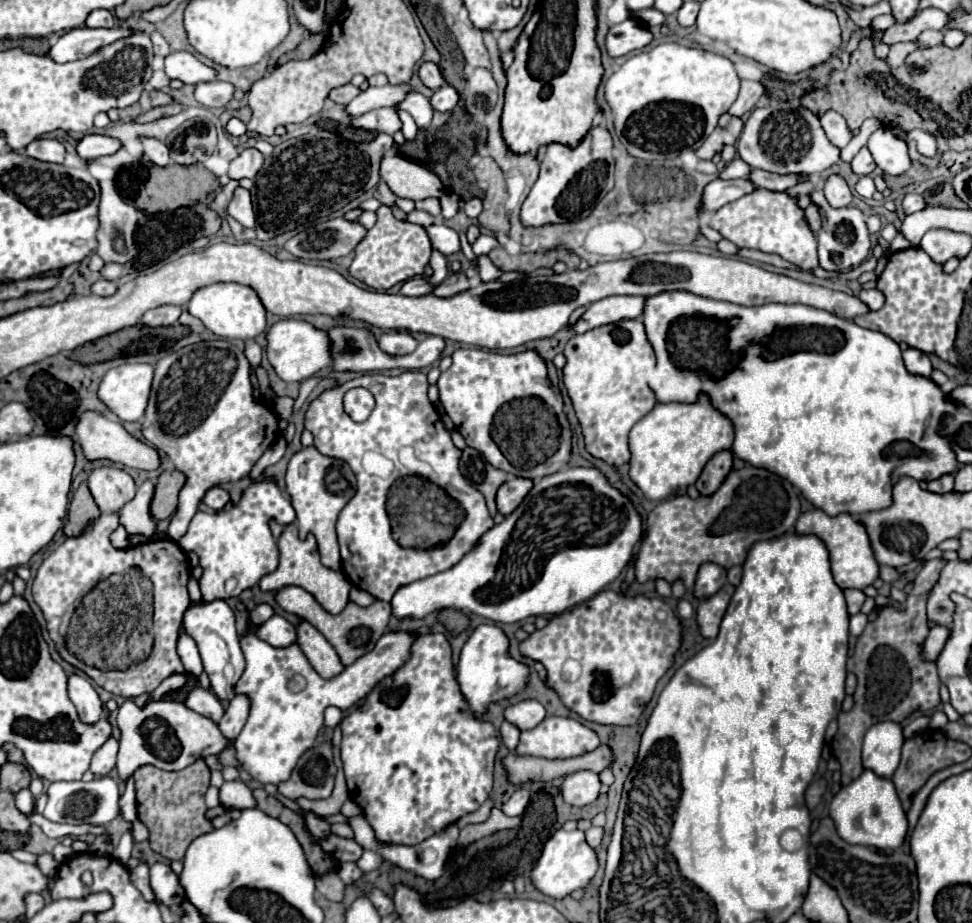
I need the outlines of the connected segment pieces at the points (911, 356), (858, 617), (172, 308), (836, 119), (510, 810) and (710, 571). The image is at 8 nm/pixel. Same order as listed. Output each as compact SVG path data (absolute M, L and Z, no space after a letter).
M906 349L904 351L904 365L912 375L930 377L930 373L932 373L932 365L930 365L928 355L918 351L918 349Z
M864 613L852 615L852 617L850 617L850 635L856 635L856 637L858 637L858 635L864 631L866 623L868 623L868 619L866 619Z
M162 305L162 307L156 307L152 311L148 311L144 317L142 317L142 323L148 325L148 327L160 327L160 325L174 325L178 321L178 317L182 315L184 307L176 307L176 305Z
M826 111L826 113L820 117L820 123L822 123L822 127L824 127L828 139L832 141L832 145L836 145L836 147L842 149L842 147L846 147L848 141L852 139L852 131L848 129L846 119L844 119L840 113L836 113L836 111Z
M518 789L504 805L502 805L502 811L508 815L508 817L516 817L516 815L522 815L524 809L528 807L530 803L530 793L528 789Z
M704 563L698 571L694 593L698 599L714 595L726 583L726 569L714 563Z

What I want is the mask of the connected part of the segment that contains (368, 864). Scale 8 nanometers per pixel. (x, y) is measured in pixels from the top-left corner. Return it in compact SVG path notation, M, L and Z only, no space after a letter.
M364 851L362 859L356 861L356 863L358 863L358 867L362 871L374 871L374 869L380 869L380 865L384 863L384 857L380 853L376 853L376 851Z

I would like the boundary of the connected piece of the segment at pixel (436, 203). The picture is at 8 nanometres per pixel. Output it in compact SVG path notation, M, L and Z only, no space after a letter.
M427 198L415 202L415 208L418 210L423 210L429 213L430 215L437 216L441 213L441 204L440 200L437 198Z

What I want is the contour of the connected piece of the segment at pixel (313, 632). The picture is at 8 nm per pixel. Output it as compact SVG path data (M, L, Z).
M302 621L302 625L298 625L298 645L308 657L308 661L312 663L312 667L324 679L336 677L338 673L344 671L344 665L340 663L340 657L336 655L334 647L308 621Z

